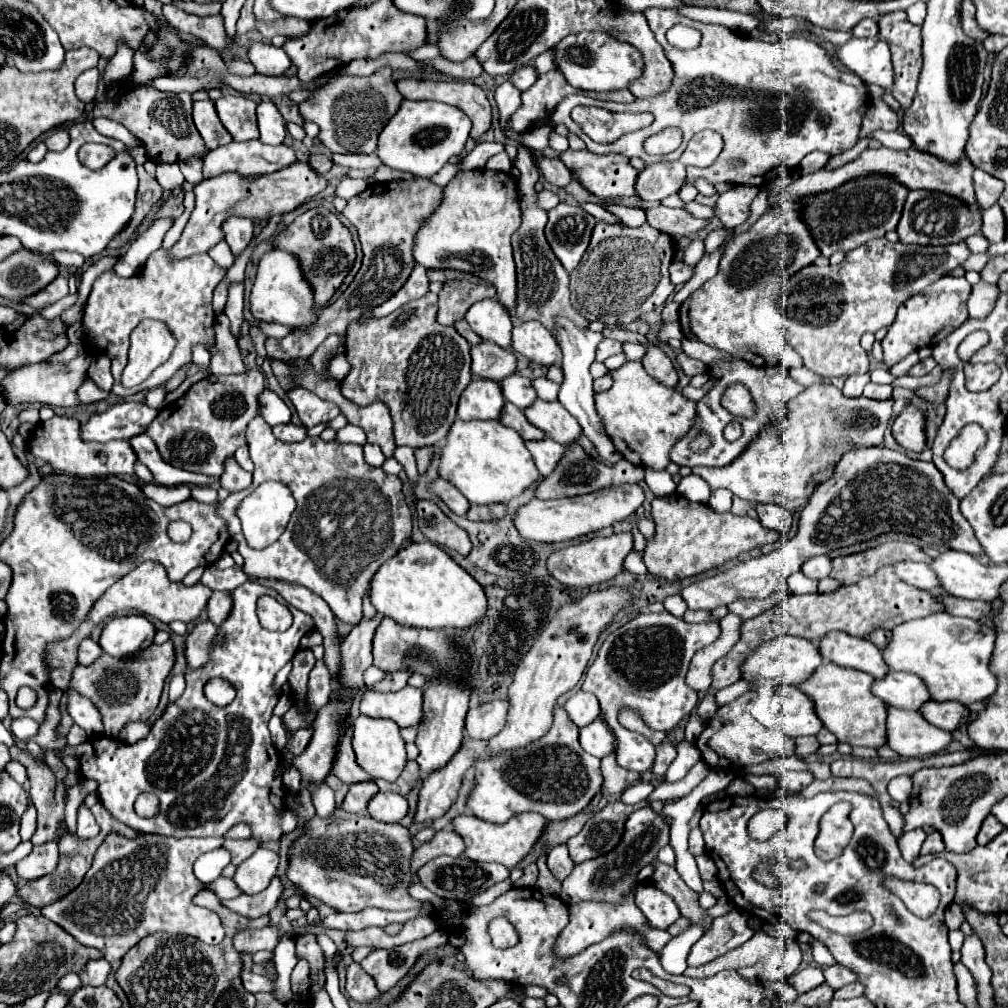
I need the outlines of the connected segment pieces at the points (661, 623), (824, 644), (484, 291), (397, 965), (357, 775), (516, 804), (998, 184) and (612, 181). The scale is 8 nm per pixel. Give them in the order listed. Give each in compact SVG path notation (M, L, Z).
M662 612L662 614L638 614L634 620L626 622L624 626L616 628L614 632L610 632L606 636L604 644L598 650L596 660L586 670L582 690L592 692L592 694L598 696L604 720L620 740L620 746L618 746L618 752L616 752L618 766L628 768L628 770L636 770L636 772L642 774L642 772L652 768L656 756L655 746L650 741L644 736L626 729L618 722L620 706L634 706L642 714L646 724L656 728L656 730L672 730L682 718L688 718L692 714L692 710L698 706L696 692L692 688L688 688L686 682L684 682L690 658L698 650L712 644L716 638L718 638L718 624L714 624L714 622L688 624L682 618L676 618L676 616L668 614L668 612Z
M826 634L826 638L820 642L820 650L824 660L868 672L876 680L884 678L890 672L890 666L884 662L882 652L866 638L854 638L850 634Z
M452 280L444 284L444 290L440 292L440 310L438 310L438 322L446 326L454 326L458 320L462 320L468 312L468 308L488 296L494 296L494 286L488 284L470 284L466 280Z
M436 930L428 938L414 940L410 944L398 946L394 950L374 950L362 960L362 968L376 980L380 992L392 990L402 978L406 978L416 964L416 960L430 948L436 948L448 940L446 934Z
M346 724L346 734L342 736L342 746L338 746L338 762L334 762L332 774L336 774L346 784L374 780L356 764L356 754L352 750L350 736L352 736L352 728L350 728L350 724Z
M562 706L554 708L554 726L550 732L514 754L494 758L494 762L476 760L476 786L468 798L474 816L502 824L518 812L540 812L550 820L566 820L580 814L602 788L600 758L582 750L578 726L568 718Z
M974 170L974 190L976 190L978 204L982 208L990 208L992 204L998 202L1000 194L1004 190L1004 182L982 170Z
M566 150L560 154L560 160L576 174L576 178L582 182L582 186L586 186L586 190L590 190L594 196L598 196L600 200L622 200L622 198L630 198L636 190L636 178L638 178L638 170L630 164L630 160L626 156L620 154L592 154L588 150Z

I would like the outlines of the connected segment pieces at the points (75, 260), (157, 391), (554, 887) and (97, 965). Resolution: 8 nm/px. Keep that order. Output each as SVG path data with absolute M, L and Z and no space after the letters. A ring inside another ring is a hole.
M54 252L52 258L54 258L60 266L64 266L64 268L68 268L68 270L78 270L78 268L82 268L84 262L86 262L84 256L82 256L82 254L76 254L76 252Z
M162 386L162 388L152 388L148 394L146 394L146 404L150 406L150 408L154 408L154 410L158 410L160 406L162 406L162 402L164 402L164 396L166 396L166 388Z
M546 856L538 858L538 878L535 888L541 892L543 896L559 895L561 892L561 883L556 880L547 867Z
M94 960L90 966L86 966L86 970L80 974L80 978L88 986L102 986L102 984L106 984L106 978L110 972L112 972L112 966L106 960Z

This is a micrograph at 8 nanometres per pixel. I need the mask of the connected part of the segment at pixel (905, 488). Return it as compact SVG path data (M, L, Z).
M882 446L852 448L838 462L834 478L818 486L810 496L802 510L800 530L796 536L786 538L786 542L770 554L744 560L722 574L686 586L682 590L682 598L690 610L714 610L740 598L766 598L780 582L786 582L790 574L800 572L800 566L808 558L868 542L888 532L916 536L930 548L944 546L946 550L950 548L978 556L982 554L982 548L958 506L960 498L956 498L944 484L942 472L934 466L934 462L922 462Z

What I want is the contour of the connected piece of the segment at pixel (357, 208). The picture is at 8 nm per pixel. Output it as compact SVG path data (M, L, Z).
M414 178L414 180L394 180L394 182L376 182L368 186L362 194L348 200L348 206L344 208L344 216L356 226L364 260L362 266L352 280L352 284L346 288L346 292L328 308L320 312L318 322L308 330L294 330L286 338L268 338L266 340L266 352L272 352L272 358L278 360L294 360L294 358L308 358L314 354L314 350L324 342L330 334L344 334L348 324L362 314L374 310L388 298L392 298L408 280L412 268L414 268L414 238L416 232L424 226L424 222L434 214L434 210L442 204L444 190L442 186L436 186L430 180Z

